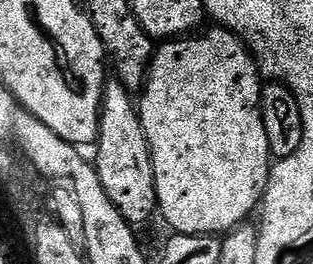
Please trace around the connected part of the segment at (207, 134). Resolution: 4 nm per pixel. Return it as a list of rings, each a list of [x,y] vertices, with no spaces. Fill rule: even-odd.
[[[212,26],[212,31],[204,30],[198,37],[183,37],[178,41],[163,41],[154,48],[151,57],[151,67],[147,70],[147,82],[138,100],[139,120],[143,122],[147,144],[151,146],[151,160],[153,161],[153,173],[157,185],[158,214],[172,228],[172,232],[181,235],[213,235],[222,236],[228,231],[248,222],[251,214],[256,214],[257,208],[263,202],[263,195],[267,192],[267,182],[271,176],[273,156],[269,149],[269,137],[265,137],[265,125],[263,124],[263,106],[259,104],[263,96],[259,65],[255,62],[246,43],[240,36],[234,35],[226,27]]]

